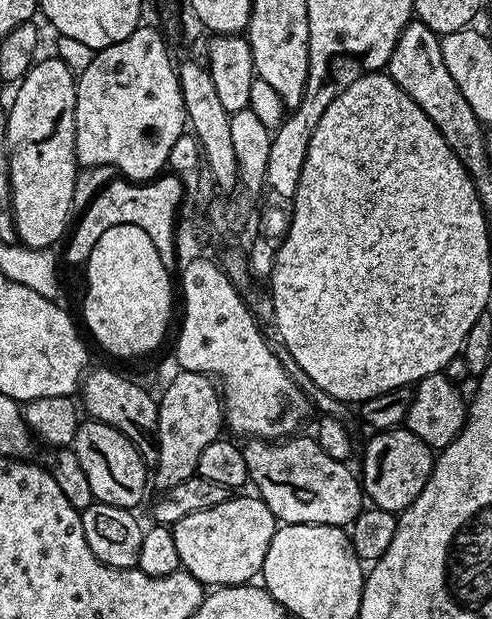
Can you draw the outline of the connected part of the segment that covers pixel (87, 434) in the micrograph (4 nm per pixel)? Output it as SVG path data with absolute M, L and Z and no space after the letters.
M88 418L77 426L76 437L72 440L78 462L82 462L82 471L90 481L92 499L98 504L109 504L129 510L139 509L144 500L144 491L150 488L150 468L138 454L138 450L114 426Z

